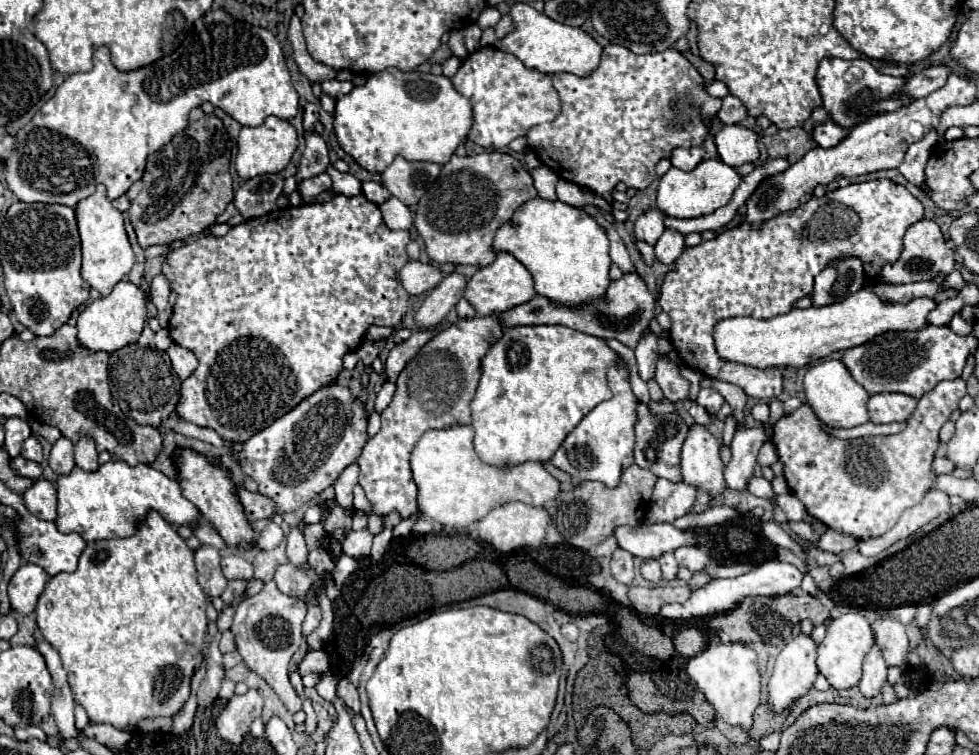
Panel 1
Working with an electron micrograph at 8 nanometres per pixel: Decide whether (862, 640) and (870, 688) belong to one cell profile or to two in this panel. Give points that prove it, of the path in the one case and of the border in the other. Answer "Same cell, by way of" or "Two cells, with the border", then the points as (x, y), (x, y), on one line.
Two cells, with the border (858, 686), (859, 681), (862, 677), (862, 666), (865, 657), (867, 656), (867, 653), (869, 653), (869, 651), (874, 647), (874, 645)

